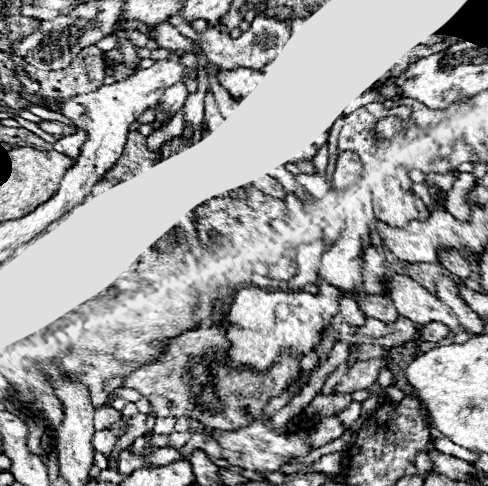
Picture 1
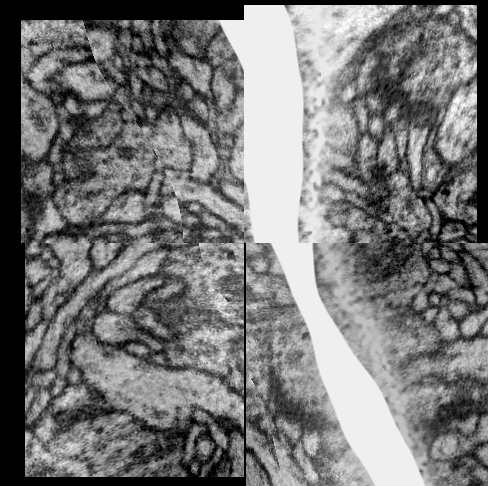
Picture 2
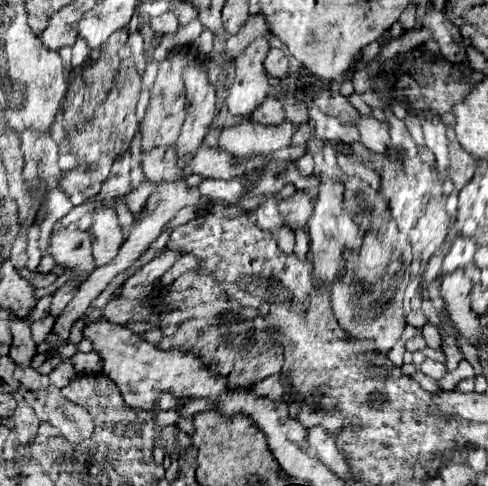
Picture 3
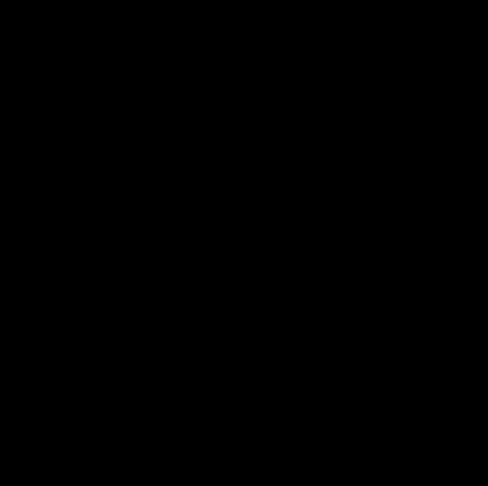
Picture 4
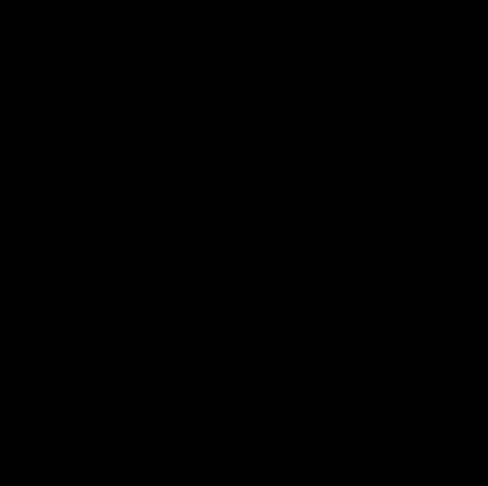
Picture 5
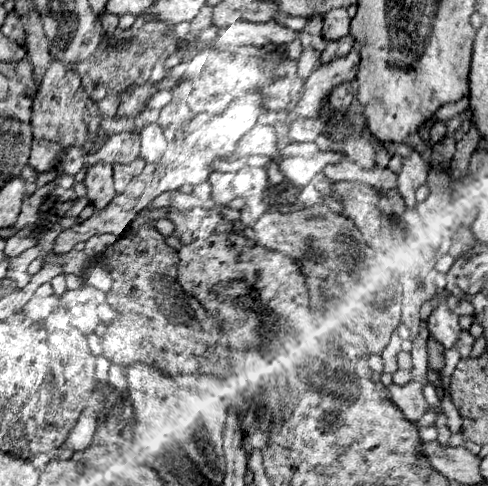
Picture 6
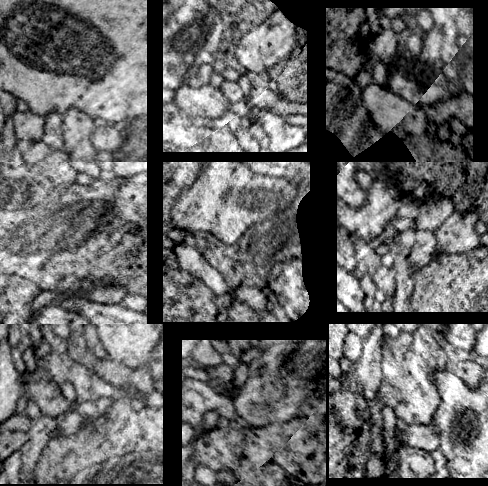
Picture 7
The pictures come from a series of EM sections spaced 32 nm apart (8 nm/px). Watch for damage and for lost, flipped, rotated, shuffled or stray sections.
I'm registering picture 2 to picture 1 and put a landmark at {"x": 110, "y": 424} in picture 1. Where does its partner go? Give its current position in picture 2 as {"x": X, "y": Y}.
{"x": 453, "y": 320}

